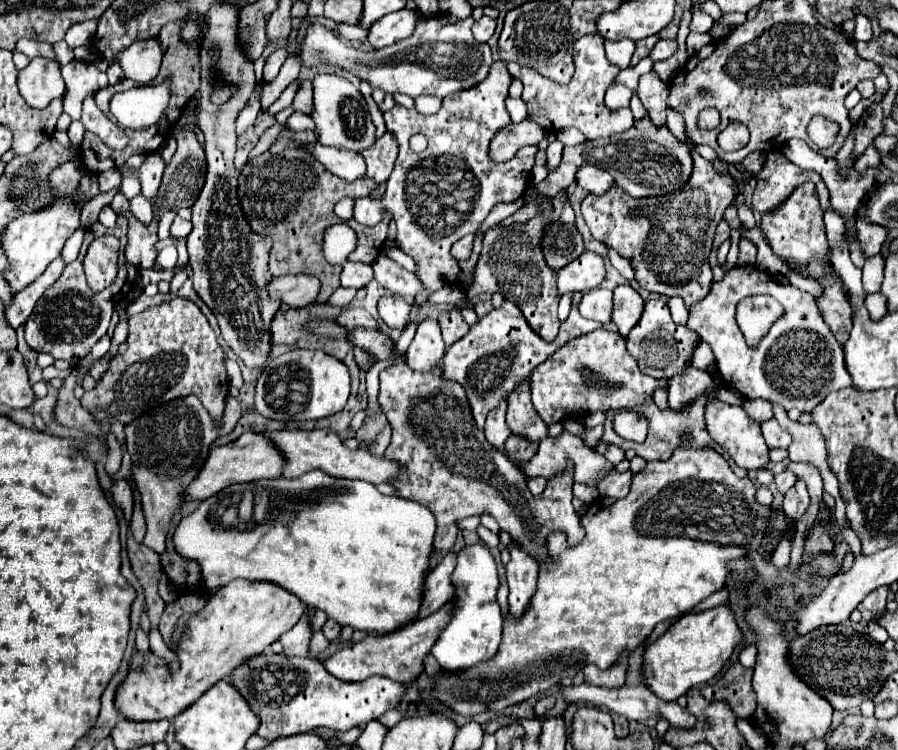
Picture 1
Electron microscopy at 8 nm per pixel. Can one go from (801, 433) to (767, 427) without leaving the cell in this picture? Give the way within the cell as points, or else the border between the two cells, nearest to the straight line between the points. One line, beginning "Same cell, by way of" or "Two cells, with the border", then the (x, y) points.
Two cells, with the border (773, 417), (780, 424), (781, 428), (787, 430), (792, 437), (792, 443), (787, 449)

